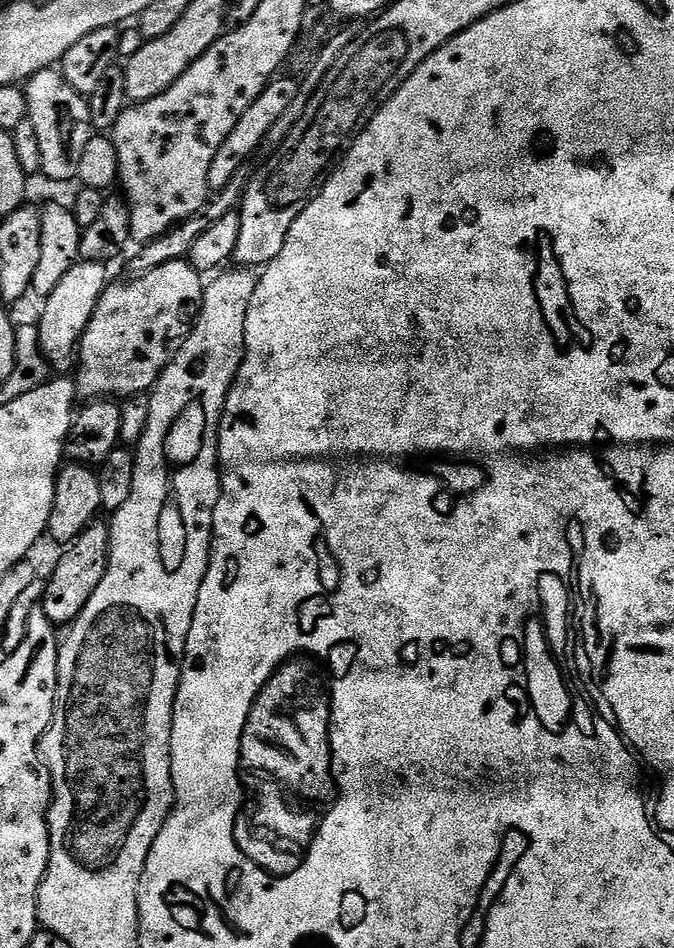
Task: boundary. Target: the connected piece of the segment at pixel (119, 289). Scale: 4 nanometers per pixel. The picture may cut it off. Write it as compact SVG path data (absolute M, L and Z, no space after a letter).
M187 259L171 260L149 272L131 277L125 284L109 283L98 298L98 306L86 326L78 345L80 369L74 373L76 391L84 398L136 398L156 387L156 382L164 371L166 355L164 347L168 335L184 320L188 311L199 309L204 298L205 281L201 273Z

